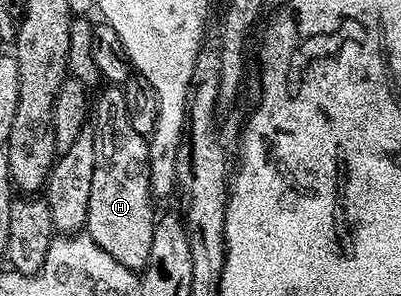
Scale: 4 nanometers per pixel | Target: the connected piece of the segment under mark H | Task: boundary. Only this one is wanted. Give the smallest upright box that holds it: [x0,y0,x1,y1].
[84,84,155,272]

